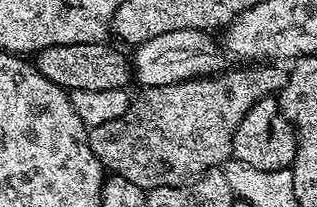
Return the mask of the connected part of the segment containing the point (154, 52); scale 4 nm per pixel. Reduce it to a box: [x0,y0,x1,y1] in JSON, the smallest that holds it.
[133,30,229,87]

